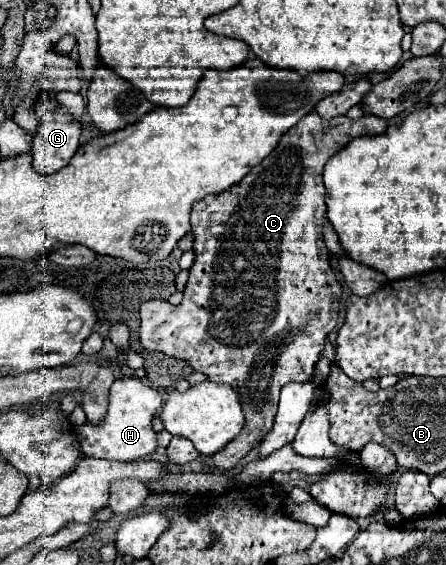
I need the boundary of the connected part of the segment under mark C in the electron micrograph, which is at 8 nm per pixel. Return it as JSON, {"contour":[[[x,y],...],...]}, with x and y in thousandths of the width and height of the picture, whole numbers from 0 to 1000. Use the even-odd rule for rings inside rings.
{"contour":[[[695,198],[691,205],[682,205],[664,223],[655,223],[655,230],[646,230],[632,248],[623,251],[623,258],[610,265],[610,273],[601,280],[592,280],[578,294],[570,294],[529,329],[516,329],[507,340],[498,343],[475,343],[466,350],[453,350],[448,358],[430,361],[430,379],[426,379],[426,396],[430,396],[430,414],[435,414],[435,467],[426,474],[426,492],[413,513],[413,527],[399,542],[390,545],[372,545],[372,535],[359,531],[336,531],[323,535],[314,542],[314,605],[323,616],[332,619],[354,619],[372,630],[399,634],[399,637],[417,637],[430,655],[457,658],[466,665],[466,673],[475,676],[502,676],[511,683],[520,683],[534,701],[538,701],[538,715],[547,726],[547,761],[543,768],[529,772],[529,782],[511,782],[511,789],[502,789],[502,796],[489,796],[480,807],[457,814],[462,828],[480,828],[480,832],[520,832],[565,793],[574,793],[592,772],[610,761],[610,747],[619,736],[619,719],[623,719],[623,704],[628,704],[628,690],[646,680],[646,676],[691,676],[704,662],[704,648],[726,619],[726,602],[740,591],[740,584],[749,584],[753,570],[758,570],[758,552],[762,552],[762,524],[767,524],[767,506],[753,496],[753,485],[740,471],[740,457],[731,446],[731,432],[722,425],[722,386],[731,386],[731,361],[726,361],[726,322],[722,322],[722,297],[726,290],[762,265],[771,262],[780,251],[789,251],[789,244],[803,241],[848,241],[865,230],[865,212],[848,209],[848,205],[812,205],[807,212],[785,212],[776,205],[758,205],[744,212],[726,212],[717,209],[709,198]]]}

